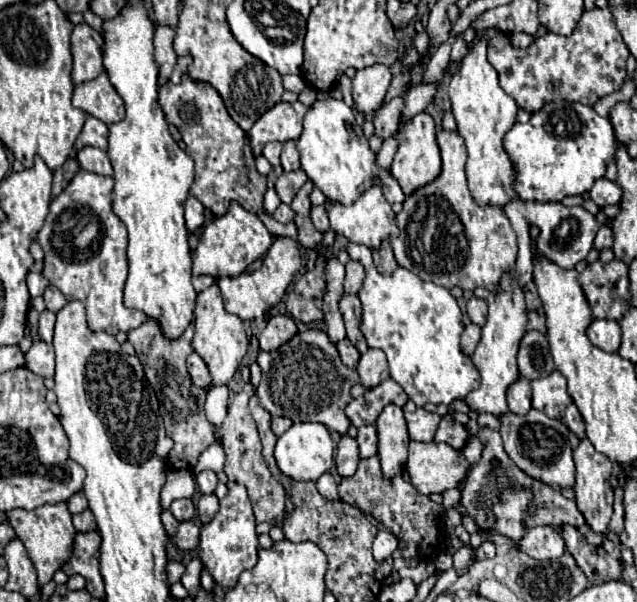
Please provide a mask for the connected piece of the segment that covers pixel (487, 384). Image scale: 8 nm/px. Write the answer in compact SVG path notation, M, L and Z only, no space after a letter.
M509 269L495 293L493 303L489 303L489 315L483 325L483 335L481 341L473 353L473 363L479 369L481 375L481 385L469 393L469 407L477 413L491 413L491 415L501 415L507 413L507 403L505 403L505 391L509 383L515 383L519 379L519 369L517 369L517 347L521 337L527 331L527 305L525 305L525 293L521 287L513 285L513 269Z

